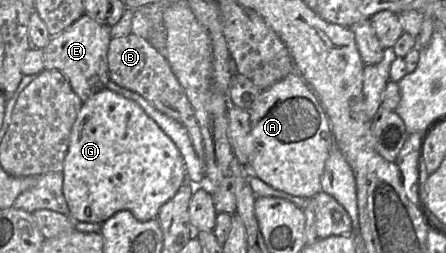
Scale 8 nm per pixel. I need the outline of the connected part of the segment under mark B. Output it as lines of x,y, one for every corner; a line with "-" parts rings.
129,34
111,39
107,59
109,79
123,88
140,94
158,111
180,123
186,129
196,155
200,161
205,161
202,135
194,110
166,58
144,38

